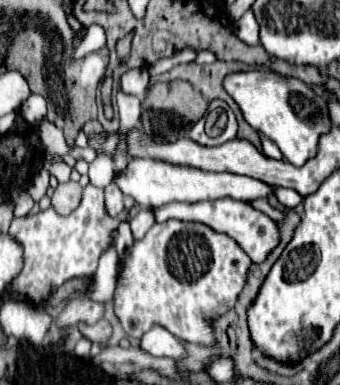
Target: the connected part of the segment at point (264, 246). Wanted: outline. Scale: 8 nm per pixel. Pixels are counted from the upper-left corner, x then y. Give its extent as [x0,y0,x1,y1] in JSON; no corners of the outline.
[153,198,281,264]

